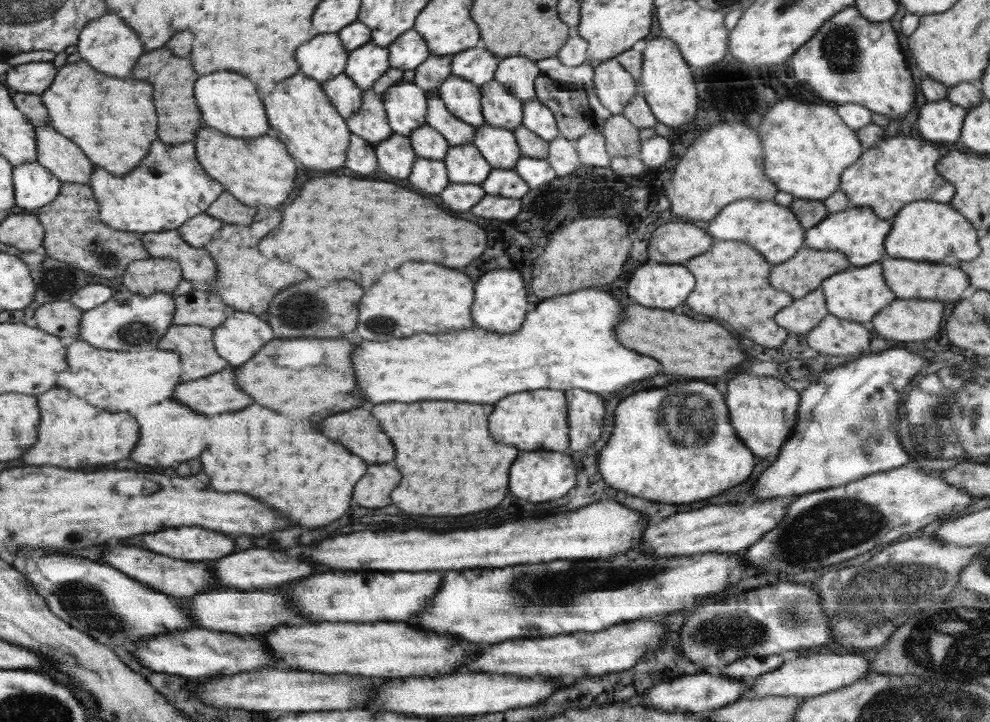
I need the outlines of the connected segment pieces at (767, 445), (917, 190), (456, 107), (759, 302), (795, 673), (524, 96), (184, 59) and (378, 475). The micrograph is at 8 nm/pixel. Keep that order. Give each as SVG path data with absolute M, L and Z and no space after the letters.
M738 372L728 382L728 398L725 402L737 435L746 442L749 450L763 460L770 455L778 457L782 446L792 436L796 429L800 400L800 393L790 388L784 380Z
M897 136L884 140L861 154L861 157L850 165L850 170L842 175L842 192L846 193L850 206L868 206L874 210L878 218L892 220L902 208L914 201L938 198L938 188L946 183L946 202L954 196L953 184L944 180L935 169L940 158L948 152L946 144L940 148L934 142L918 140L913 136Z
M451 75L437 88L445 107L458 119L474 125L486 124L480 112L480 87L469 80Z
M745 241L715 242L710 254L702 254L702 258L694 258L694 262L686 264L696 278L694 294L690 294L690 302L686 304L698 314L726 320L730 326L734 326L734 330L752 338L756 344L778 348L786 340L788 330L774 322L774 314L792 304L792 296L778 292L768 284L770 264L764 260L761 251L754 250Z
M856 652L846 654L816 655L800 654L795 660L785 662L772 672L765 672L751 679L749 692L741 699L759 699L767 696L797 696L814 697L832 690L842 689L843 686L855 684L869 672L870 653Z
M514 55L501 59L498 63L494 80L523 101L536 98L536 80L541 77L540 67L534 59Z
M166 48L146 52L137 61L129 77L154 86L159 122L158 140L169 144L184 144L195 139L200 128L201 109L192 100L192 88L195 88L194 82L200 76L196 72L190 72L188 56L177 56Z
M394 462L368 466L366 474L354 486L350 508L366 506L366 508L384 508L390 504L388 492L392 492L400 482L400 472Z

